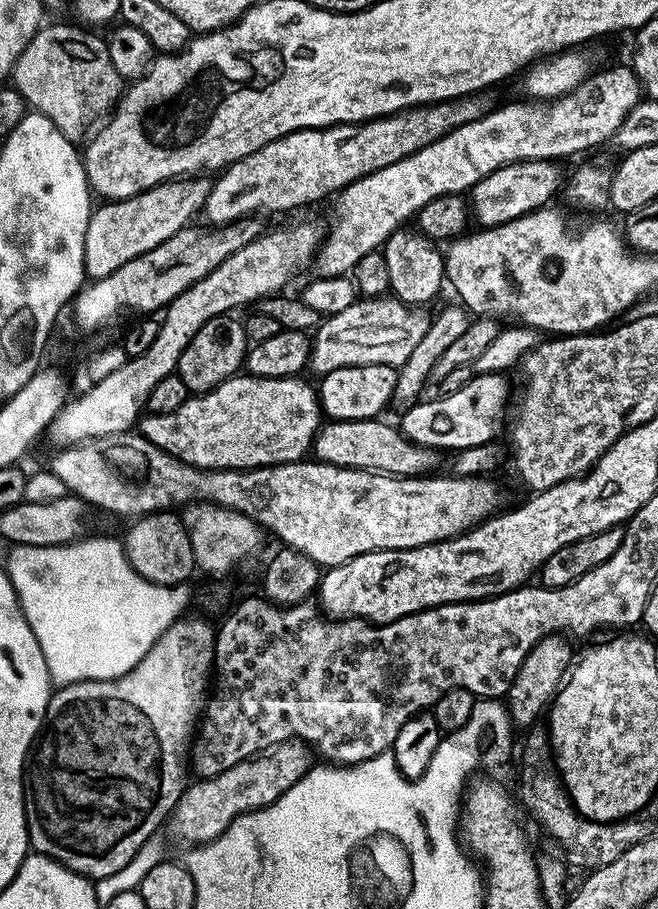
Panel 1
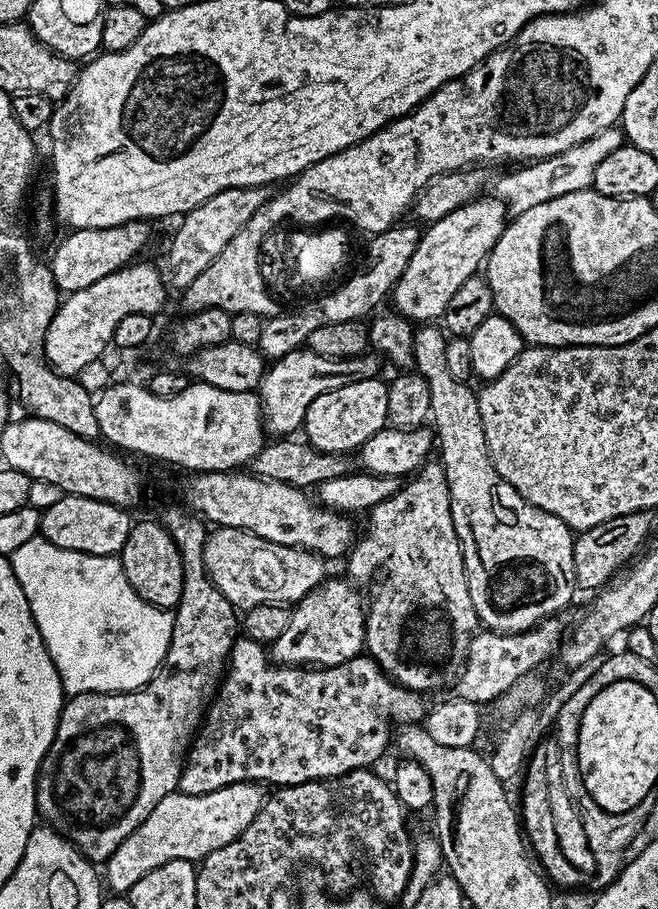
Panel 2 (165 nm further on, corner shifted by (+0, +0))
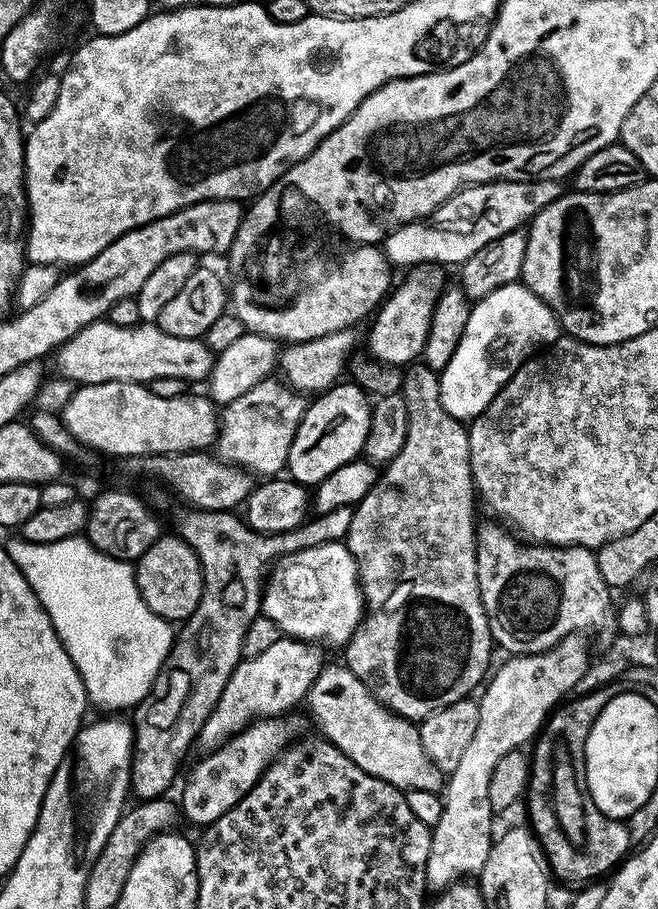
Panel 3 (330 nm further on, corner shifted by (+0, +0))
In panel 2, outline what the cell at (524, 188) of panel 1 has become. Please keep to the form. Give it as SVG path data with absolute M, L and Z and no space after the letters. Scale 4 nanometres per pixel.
M495 194L483 196L469 200L467 204L456 208L440 220L431 221L423 229L418 246L414 250L414 258L410 258L410 266L406 266L406 270L402 270L402 278L398 278L396 287L390 293L391 303L396 303L393 304L395 311L399 312L405 320L409 322L439 321L443 317L450 298L454 298L458 286L462 286L462 282L466 282L466 278L475 276L481 271L482 265L492 253L492 247L504 233L505 224L510 220L508 205L499 196Z

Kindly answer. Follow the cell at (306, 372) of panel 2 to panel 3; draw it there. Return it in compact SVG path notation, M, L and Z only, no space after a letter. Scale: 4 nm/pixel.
M267 378L247 390L246 394L223 405L218 416L218 435L214 441L219 459L227 460L229 464L239 464L253 474L283 473L296 433L298 408L296 412L295 398L287 383L279 384L276 378Z

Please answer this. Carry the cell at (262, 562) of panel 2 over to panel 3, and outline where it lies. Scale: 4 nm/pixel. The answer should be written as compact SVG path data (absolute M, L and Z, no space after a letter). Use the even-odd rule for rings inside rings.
M344 542L320 544L317 548L307 548L295 555L285 555L275 561L274 567L263 585L263 615L271 618L280 627L281 633L297 640L323 642L328 636L336 636L336 646L347 645L351 637L348 632L348 624L352 624L352 620L362 619L362 616L357 614L356 608L363 612L366 608L364 600L356 600L356 595L361 592L360 584L352 584L352 579L357 576L356 560L350 555L348 545ZM288 588L296 588L296 596L292 596L292 592L288 592ZM288 596L292 596L292 600L296 600L296 608L284 608L284 600L288 600ZM328 612L336 612L336 616L328 616Z

